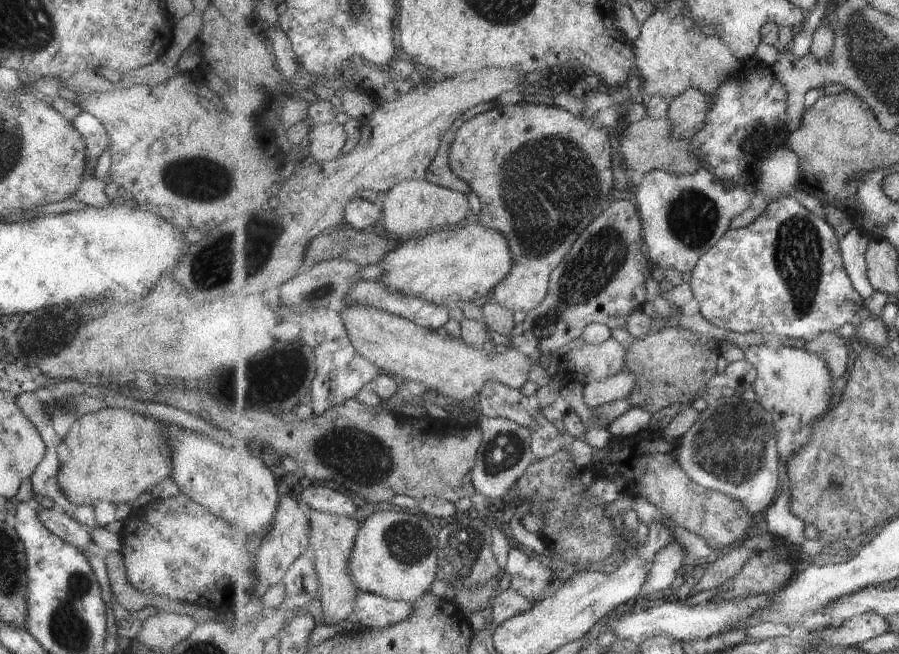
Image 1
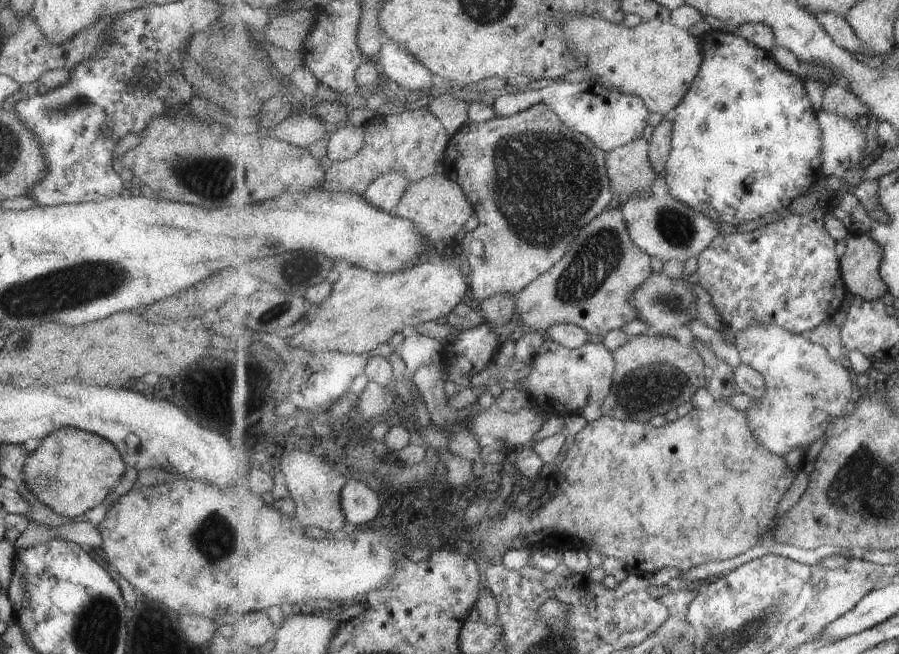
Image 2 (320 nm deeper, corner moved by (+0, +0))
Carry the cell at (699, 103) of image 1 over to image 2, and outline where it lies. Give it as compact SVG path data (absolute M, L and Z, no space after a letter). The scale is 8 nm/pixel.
M665 116L661 124L654 128L654 134L649 145L649 161L657 173L662 176L673 149L674 126L671 116Z

